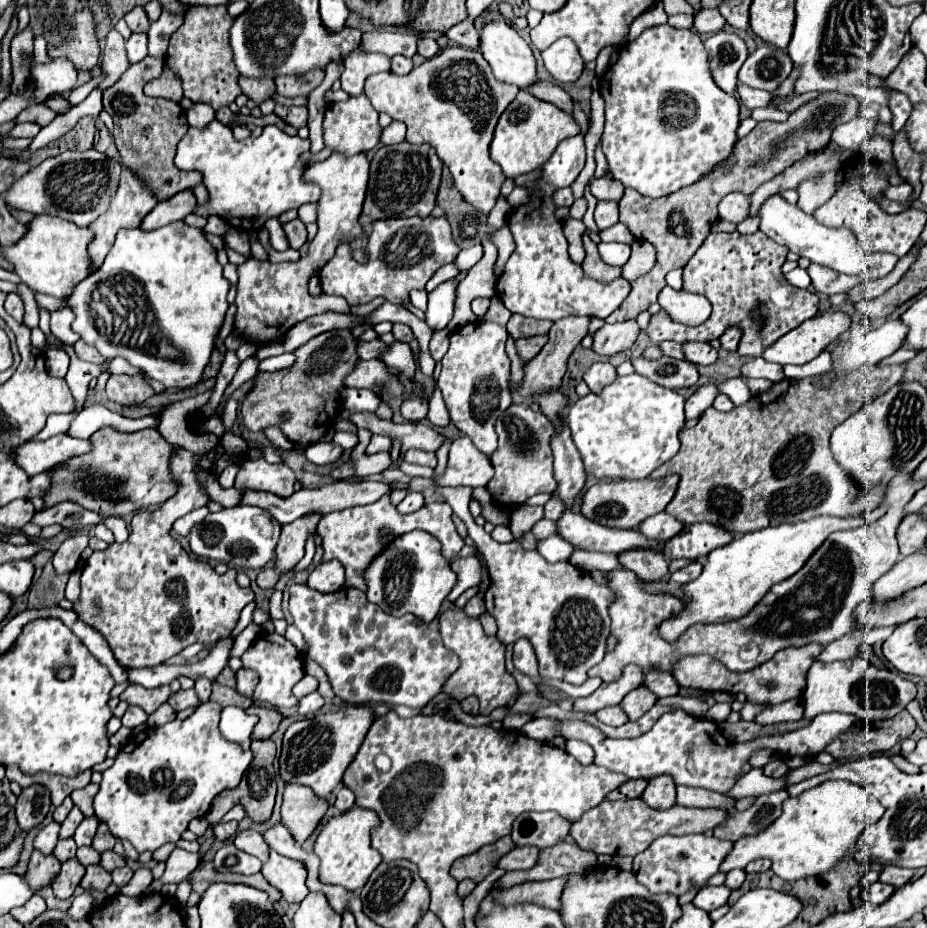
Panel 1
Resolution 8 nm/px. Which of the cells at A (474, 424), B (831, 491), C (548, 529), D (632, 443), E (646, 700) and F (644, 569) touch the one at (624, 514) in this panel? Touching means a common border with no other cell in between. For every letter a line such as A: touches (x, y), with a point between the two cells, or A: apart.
A: apart
B: touches (676, 488)
C: apart
D: touches (624, 479)
E: apart
F: apart

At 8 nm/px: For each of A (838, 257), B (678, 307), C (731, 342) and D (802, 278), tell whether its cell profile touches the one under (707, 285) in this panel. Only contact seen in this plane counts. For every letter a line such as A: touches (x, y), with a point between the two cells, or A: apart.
A: touches (774, 240)
B: touches (685, 323)
C: touches (740, 335)
D: touches (793, 284)

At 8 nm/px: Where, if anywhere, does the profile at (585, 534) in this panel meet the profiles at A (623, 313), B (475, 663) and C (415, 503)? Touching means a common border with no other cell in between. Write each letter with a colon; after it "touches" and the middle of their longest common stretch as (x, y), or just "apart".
A: apart
B: apart
C: apart

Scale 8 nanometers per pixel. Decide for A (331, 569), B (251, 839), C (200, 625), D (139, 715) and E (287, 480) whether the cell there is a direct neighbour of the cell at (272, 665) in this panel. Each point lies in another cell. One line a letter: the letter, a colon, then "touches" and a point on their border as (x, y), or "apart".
A: apart
B: apart
C: apart
D: apart
E: apart

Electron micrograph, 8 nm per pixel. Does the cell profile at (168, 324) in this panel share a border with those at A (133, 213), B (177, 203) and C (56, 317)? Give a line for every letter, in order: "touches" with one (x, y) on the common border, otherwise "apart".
A: touches (113, 243)
B: touches (160, 226)
C: touches (72, 322)

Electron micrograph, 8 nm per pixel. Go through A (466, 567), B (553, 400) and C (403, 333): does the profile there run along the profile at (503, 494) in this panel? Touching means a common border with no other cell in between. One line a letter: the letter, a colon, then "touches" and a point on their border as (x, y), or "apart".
A: apart
B: touches (547, 418)
C: apart

